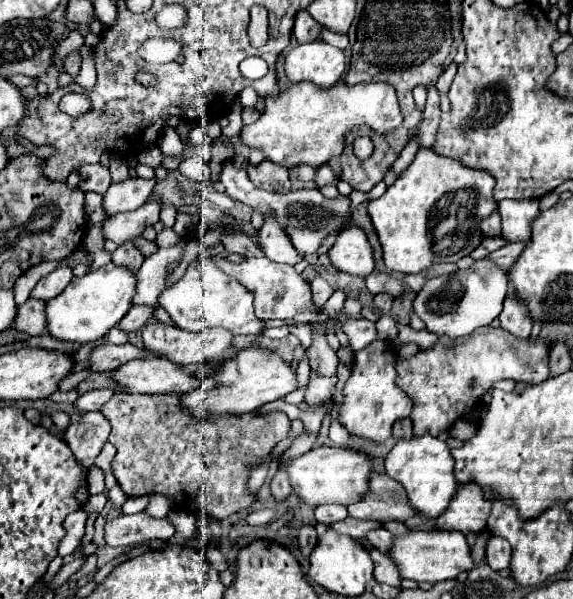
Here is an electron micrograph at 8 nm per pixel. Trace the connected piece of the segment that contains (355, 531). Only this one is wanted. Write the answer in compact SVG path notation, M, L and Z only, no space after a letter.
M347 517L335 525L331 525L333 529L337 529L339 533L343 535L349 535L349 537L355 537L355 539L361 539L365 537L369 531L375 531L375 529L381 529L383 525L377 523L377 521L359 521L359 519L353 519L353 517Z

